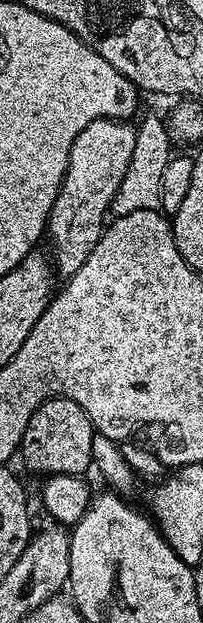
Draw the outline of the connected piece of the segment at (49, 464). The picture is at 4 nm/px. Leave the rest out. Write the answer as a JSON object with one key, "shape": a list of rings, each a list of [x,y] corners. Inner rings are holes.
{"shape":[[[49,398],[31,416],[27,428],[21,437],[19,458],[25,461],[29,470],[34,470],[40,476],[50,474],[84,475],[85,469],[90,469],[92,463],[91,444],[95,435],[87,412],[75,400],[70,398]]]}

